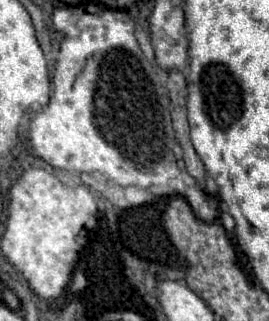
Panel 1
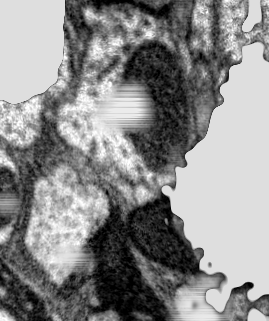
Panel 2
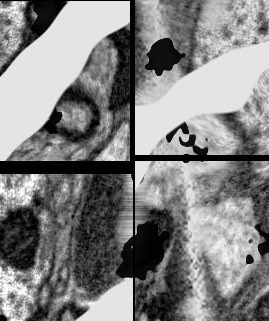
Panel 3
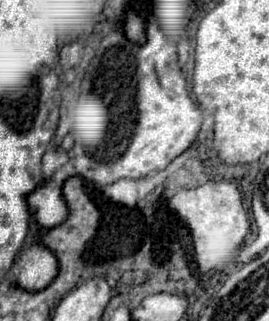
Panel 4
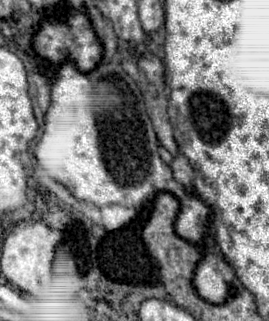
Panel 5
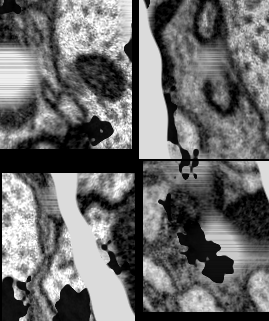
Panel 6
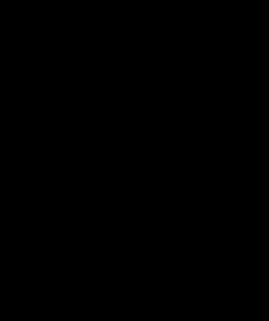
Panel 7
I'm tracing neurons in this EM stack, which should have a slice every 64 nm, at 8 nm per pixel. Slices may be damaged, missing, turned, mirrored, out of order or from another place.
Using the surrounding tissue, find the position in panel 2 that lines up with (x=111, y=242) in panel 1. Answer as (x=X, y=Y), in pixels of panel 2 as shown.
(x=125, y=239)

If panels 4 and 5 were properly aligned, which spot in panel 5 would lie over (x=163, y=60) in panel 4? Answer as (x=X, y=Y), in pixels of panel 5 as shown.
(x=62, y=92)

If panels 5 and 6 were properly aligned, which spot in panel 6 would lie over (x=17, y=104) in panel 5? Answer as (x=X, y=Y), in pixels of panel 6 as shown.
(x=29, y=235)

